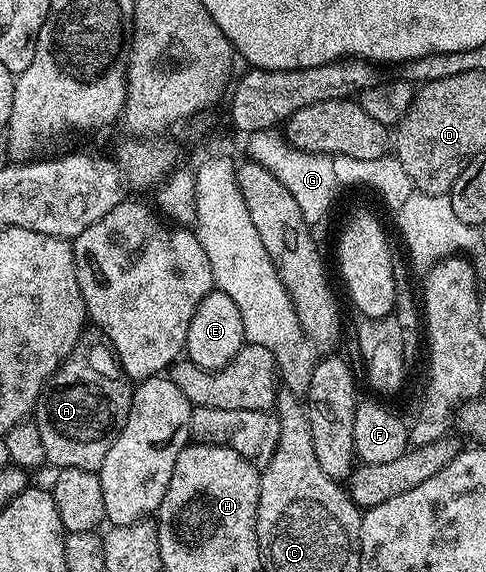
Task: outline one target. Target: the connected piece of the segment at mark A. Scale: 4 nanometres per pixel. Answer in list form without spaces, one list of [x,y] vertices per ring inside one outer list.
[[[96,329],[86,330],[72,353],[51,373],[37,399],[35,422],[43,437],[46,464],[100,472],[107,449],[127,425],[133,388],[105,336]]]

